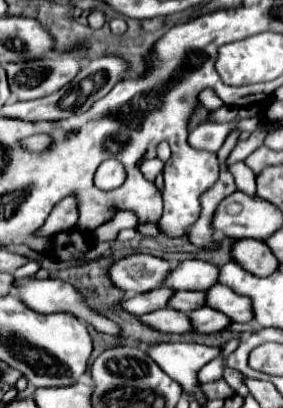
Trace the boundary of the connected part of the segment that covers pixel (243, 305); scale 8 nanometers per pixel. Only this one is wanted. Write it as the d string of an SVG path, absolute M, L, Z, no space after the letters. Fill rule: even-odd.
M219 283L207 291L207 305L223 311L225 315L229 315L233 321L239 321L239 323L247 323L253 319L251 299L237 295L233 289L223 287Z

